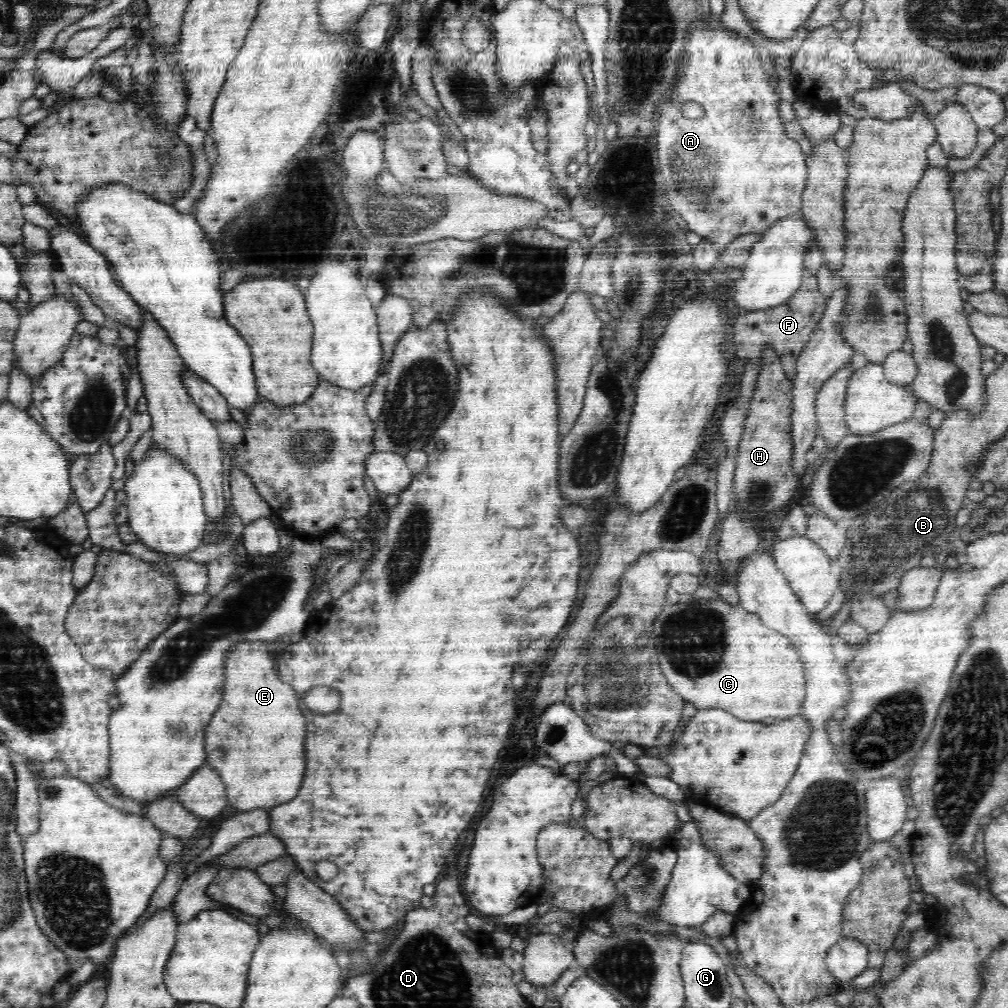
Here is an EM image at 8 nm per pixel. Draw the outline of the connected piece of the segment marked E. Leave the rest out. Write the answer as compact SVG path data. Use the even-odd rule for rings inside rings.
M246 641L232 648L228 660L225 661L224 698L205 730L205 764L222 778L229 804L243 813L257 808L275 807L292 800L300 790L304 778L306 717L298 708L296 692L278 678L272 656L266 646L268 644L264 642Z

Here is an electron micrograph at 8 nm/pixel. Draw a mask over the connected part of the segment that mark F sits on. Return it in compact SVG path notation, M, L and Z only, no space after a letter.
M806 275L802 278L801 287L784 304L766 310L743 312L734 319L733 349L736 356L742 358L743 367L744 362L748 360L748 364L754 365L759 373L762 351L766 347L774 347L786 376L793 380L796 376L796 361L822 318L828 300L820 293L817 284L815 275Z

